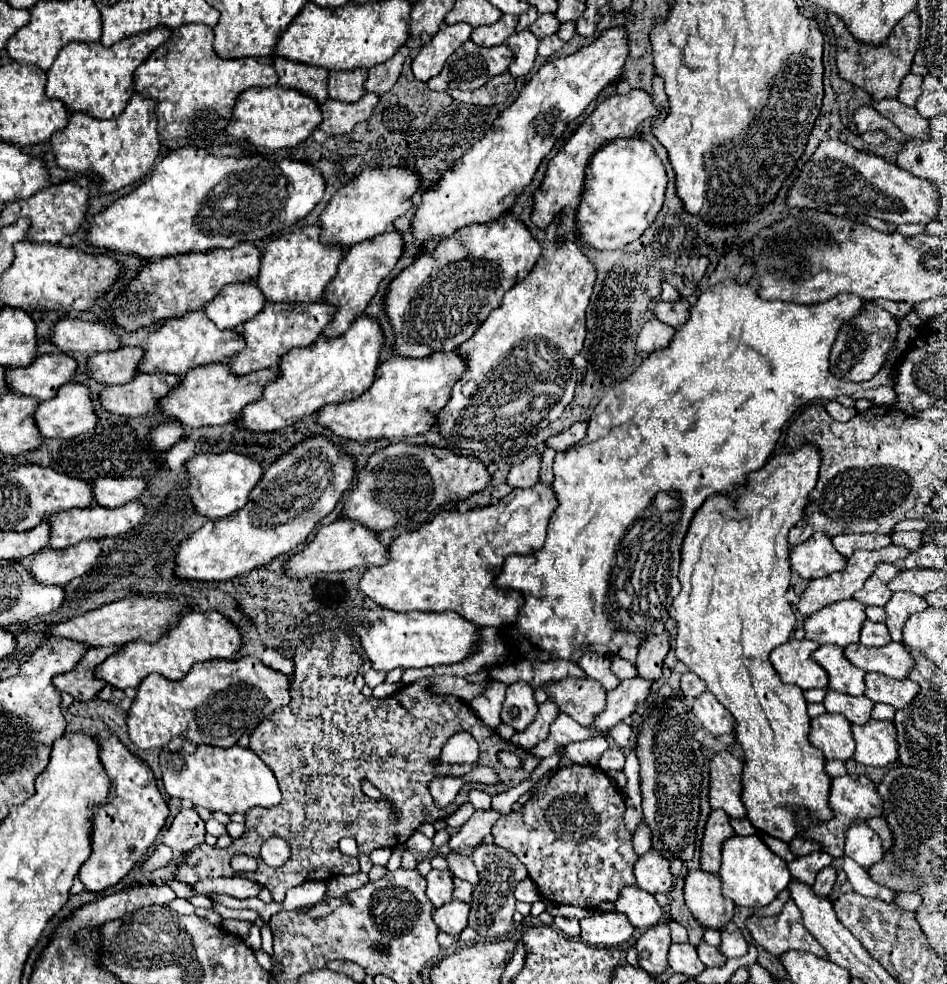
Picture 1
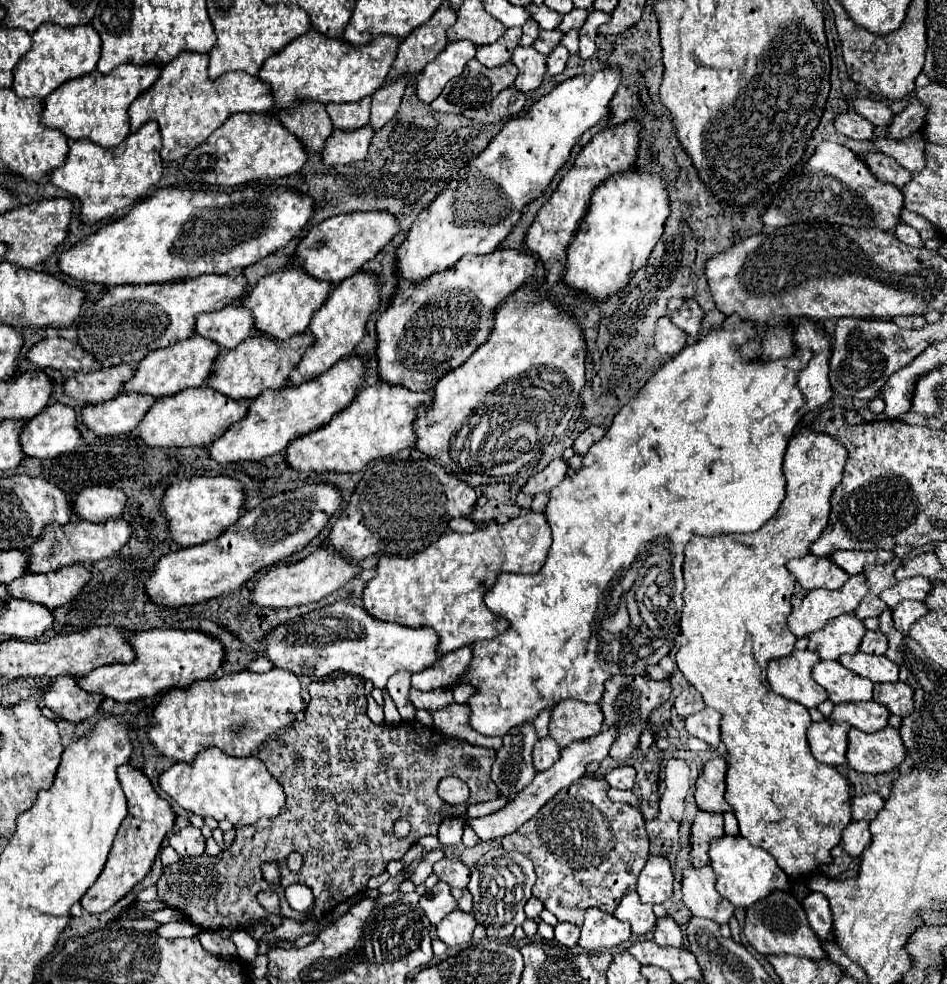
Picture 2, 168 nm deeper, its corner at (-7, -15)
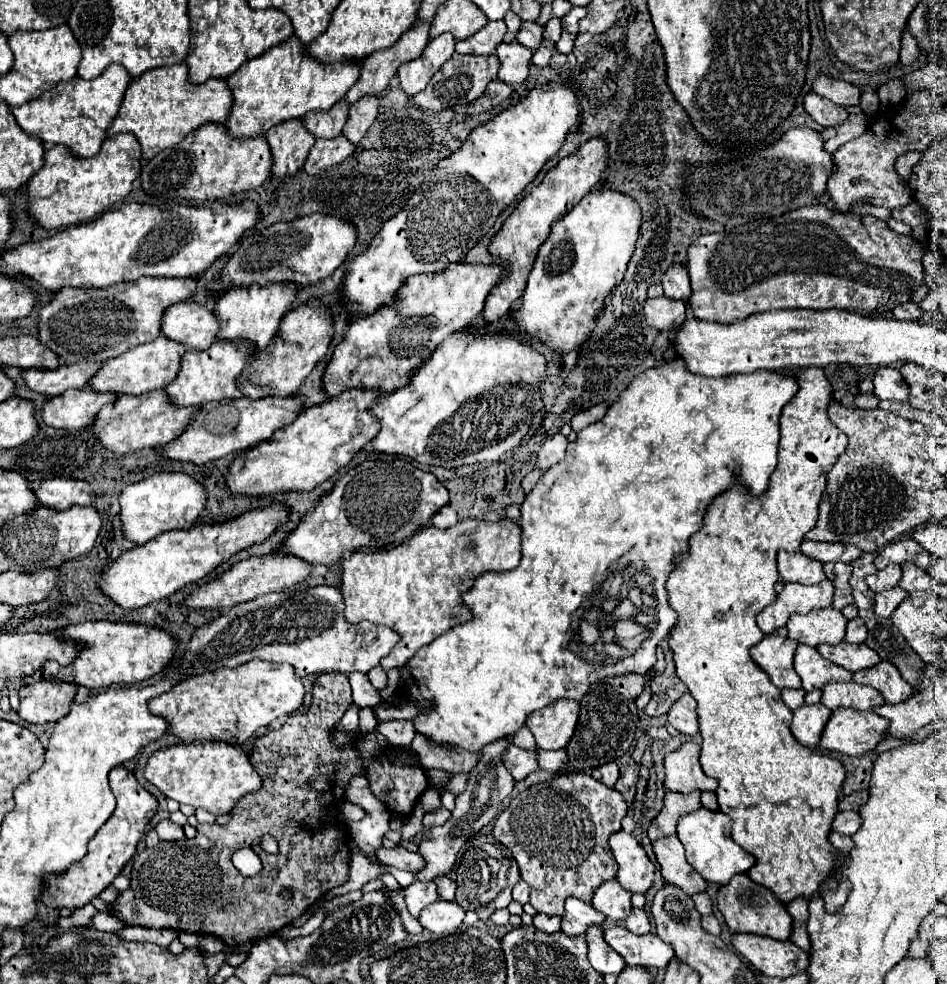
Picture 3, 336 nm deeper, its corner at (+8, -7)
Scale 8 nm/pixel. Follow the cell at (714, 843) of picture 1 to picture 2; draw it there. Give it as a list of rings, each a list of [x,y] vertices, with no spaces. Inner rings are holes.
[[[697,811],[693,823],[691,823],[691,835],[689,835],[689,857],[693,867],[707,865],[707,847],[709,841],[719,837],[723,831],[723,817],[719,813],[707,813]]]

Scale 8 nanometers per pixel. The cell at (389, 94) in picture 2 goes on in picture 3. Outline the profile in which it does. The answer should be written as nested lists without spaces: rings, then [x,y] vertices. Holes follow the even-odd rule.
[[[366,95],[364,99],[360,99],[360,103],[350,105],[350,113],[348,113],[348,121],[344,125],[344,137],[348,137],[354,145],[360,143],[360,139],[364,137],[364,133],[368,131],[368,127],[372,125],[372,121],[378,115],[378,105],[380,105],[380,97],[370,97]]]

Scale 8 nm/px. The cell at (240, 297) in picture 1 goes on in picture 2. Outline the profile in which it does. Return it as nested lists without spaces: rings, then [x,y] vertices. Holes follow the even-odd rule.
[[[227,305],[221,311],[201,313],[195,317],[195,333],[215,341],[221,349],[235,349],[251,335],[251,311]]]

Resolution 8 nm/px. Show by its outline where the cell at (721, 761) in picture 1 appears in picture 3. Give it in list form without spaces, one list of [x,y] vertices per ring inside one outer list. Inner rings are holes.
[[[690,741],[680,749],[672,751],[664,759],[666,781],[664,785],[670,791],[716,791],[716,779],[704,775],[700,765],[700,745]]]

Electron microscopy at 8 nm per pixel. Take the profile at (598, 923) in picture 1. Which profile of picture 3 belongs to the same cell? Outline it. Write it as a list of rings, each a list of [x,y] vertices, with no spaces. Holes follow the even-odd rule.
[[[576,897],[566,899],[566,911],[562,915],[562,931],[570,937],[584,935],[590,925],[602,925],[604,915],[600,915],[590,903],[584,903]]]

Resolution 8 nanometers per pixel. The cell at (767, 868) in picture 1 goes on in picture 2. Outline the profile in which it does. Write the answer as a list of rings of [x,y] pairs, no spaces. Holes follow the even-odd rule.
[[[721,835],[719,839],[711,839],[709,843],[709,859],[711,867],[717,875],[717,891],[729,899],[735,907],[747,909],[751,903],[763,899],[775,889],[789,891],[789,879],[787,875],[779,869],[775,859],[757,847],[751,847],[743,837],[731,837],[731,835]]]

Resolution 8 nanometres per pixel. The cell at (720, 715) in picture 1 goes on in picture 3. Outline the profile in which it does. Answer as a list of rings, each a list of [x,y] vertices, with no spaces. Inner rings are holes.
[[[690,693],[682,695],[672,709],[668,711],[668,723],[682,735],[694,737],[698,735],[698,715],[696,715],[696,701]]]

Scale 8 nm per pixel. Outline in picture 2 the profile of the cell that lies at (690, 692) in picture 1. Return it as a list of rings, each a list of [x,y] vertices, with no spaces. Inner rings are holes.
[[[687,687],[687,689],[675,699],[675,703],[673,703],[673,709],[677,711],[677,715],[679,715],[681,719],[687,719],[689,715],[701,711],[703,707],[705,707],[705,703],[703,703],[701,695],[699,695],[693,687]]]

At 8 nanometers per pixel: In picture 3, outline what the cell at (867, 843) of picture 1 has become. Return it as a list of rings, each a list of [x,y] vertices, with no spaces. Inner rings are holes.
[[[856,811],[848,813],[836,813],[832,829],[842,833],[842,835],[854,835],[860,829],[860,815]]]

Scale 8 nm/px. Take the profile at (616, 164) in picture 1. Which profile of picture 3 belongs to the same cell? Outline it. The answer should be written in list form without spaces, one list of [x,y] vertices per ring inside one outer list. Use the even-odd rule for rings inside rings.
[[[600,183],[572,211],[568,211],[568,215],[556,221],[552,225],[550,237],[538,251],[534,269],[522,295],[522,305],[518,305],[516,319],[520,325],[520,333],[530,333],[560,353],[568,349],[578,349],[594,329],[594,319],[596,313],[602,309],[604,297],[610,295],[610,291],[624,279],[626,263],[630,261],[636,247],[640,221],[642,215],[640,207],[636,207],[636,201],[622,191],[608,187],[606,183]]]

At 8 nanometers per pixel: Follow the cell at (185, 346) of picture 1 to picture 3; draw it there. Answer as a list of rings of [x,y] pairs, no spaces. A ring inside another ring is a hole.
[[[162,335],[148,343],[148,345],[136,345],[132,347],[132,351],[126,351],[124,355],[116,357],[116,359],[108,359],[100,371],[90,379],[90,387],[94,391],[110,391],[116,395],[128,393],[128,395],[142,395],[146,391],[154,391],[154,389],[164,389],[172,379],[176,379],[176,373],[180,369],[182,357],[188,351],[188,347],[184,347],[184,343],[176,343],[174,339],[164,339]]]

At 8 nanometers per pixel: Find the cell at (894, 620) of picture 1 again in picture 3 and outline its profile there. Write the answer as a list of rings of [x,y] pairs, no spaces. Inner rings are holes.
[[[894,587],[894,589],[886,589],[886,591],[880,591],[876,593],[876,605],[874,605],[874,611],[878,617],[890,617],[892,611],[908,597],[908,593],[900,587]]]

